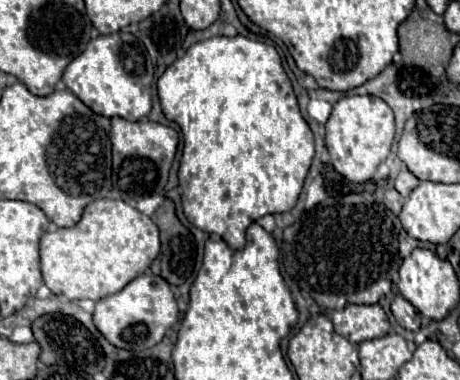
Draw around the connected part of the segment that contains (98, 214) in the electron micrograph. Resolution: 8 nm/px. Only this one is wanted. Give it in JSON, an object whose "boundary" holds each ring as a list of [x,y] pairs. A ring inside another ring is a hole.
{"boundary":[[[96,199],[84,209],[82,219],[74,227],[47,230],[42,235],[40,267],[44,283],[54,295],[70,301],[98,301],[118,293],[134,277],[148,273],[150,263],[160,253],[160,235],[152,215],[138,211],[136,203],[138,201],[128,205],[122,199]]]}

